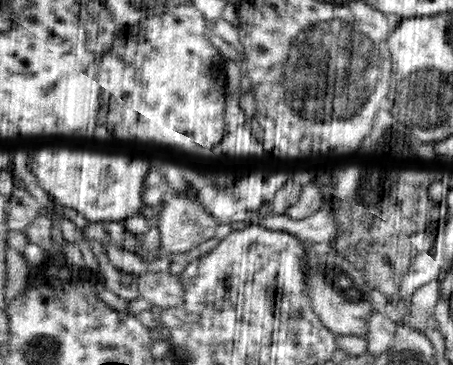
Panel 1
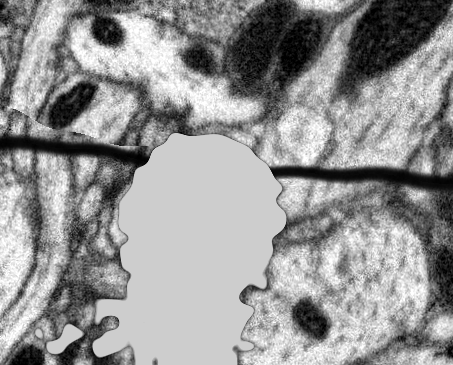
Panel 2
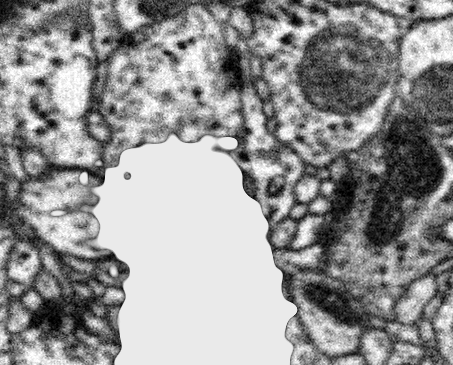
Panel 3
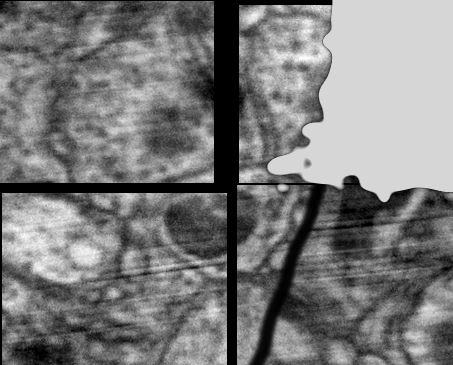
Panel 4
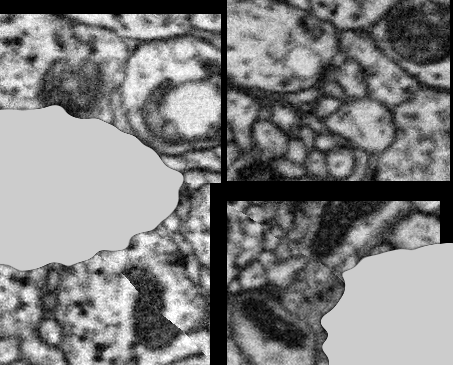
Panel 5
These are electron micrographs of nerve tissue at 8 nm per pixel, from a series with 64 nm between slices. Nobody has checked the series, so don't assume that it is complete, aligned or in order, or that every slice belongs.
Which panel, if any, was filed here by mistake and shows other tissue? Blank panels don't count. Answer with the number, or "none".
2

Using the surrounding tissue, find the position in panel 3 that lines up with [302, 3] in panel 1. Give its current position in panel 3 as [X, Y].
[313, 6]

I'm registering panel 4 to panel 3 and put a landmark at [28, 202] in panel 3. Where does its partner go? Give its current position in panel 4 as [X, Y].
[9, 230]

